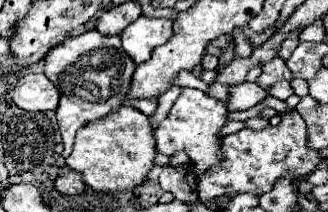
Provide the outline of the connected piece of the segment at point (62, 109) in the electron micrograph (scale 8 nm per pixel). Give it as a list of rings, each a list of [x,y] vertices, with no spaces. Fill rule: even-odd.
[[[87,31],[83,35],[69,37],[61,45],[53,47],[45,55],[43,61],[45,61],[43,73],[61,91],[59,107],[55,111],[63,147],[65,147],[61,157],[71,155],[73,139],[75,139],[75,133],[79,127],[83,127],[85,123],[89,123],[93,119],[105,117],[109,111],[115,111],[123,103],[129,103],[129,105],[141,109],[147,117],[151,117],[153,111],[157,109],[157,105],[155,105],[157,99],[127,99],[125,97],[129,91],[129,85],[131,85],[131,75],[135,71],[135,63],[129,59],[129,55],[125,55],[125,51],[121,51],[121,39],[117,35],[101,37],[97,31]]]

